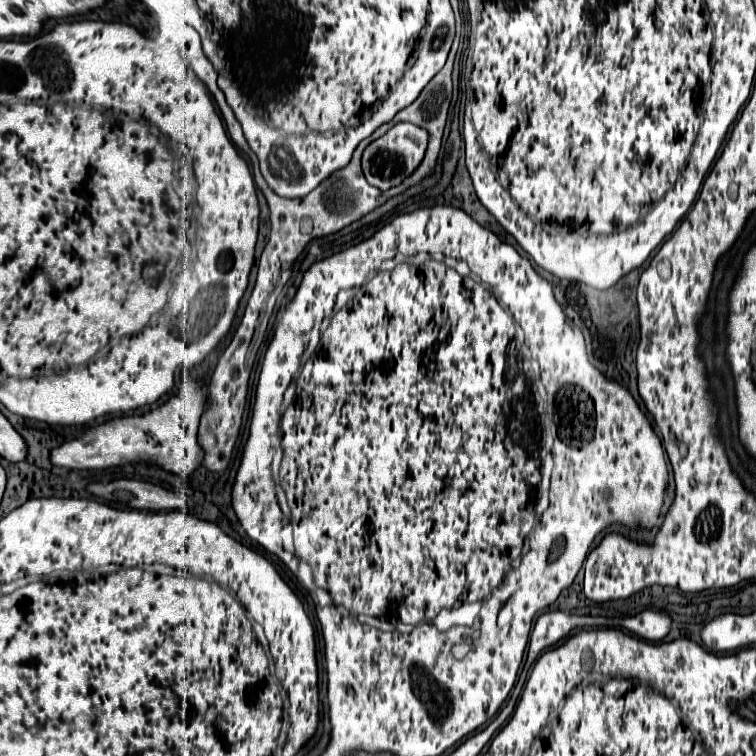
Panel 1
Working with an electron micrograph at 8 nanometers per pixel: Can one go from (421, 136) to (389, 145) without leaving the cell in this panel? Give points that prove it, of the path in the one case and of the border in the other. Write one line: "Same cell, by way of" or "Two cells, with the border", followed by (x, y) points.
Same cell, by way of (403, 129), (392, 133)

